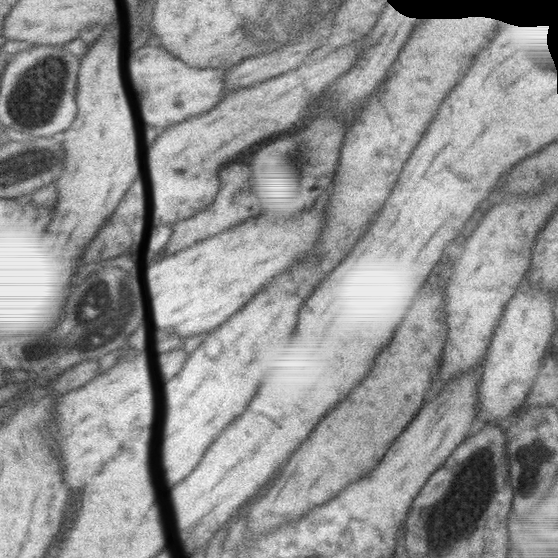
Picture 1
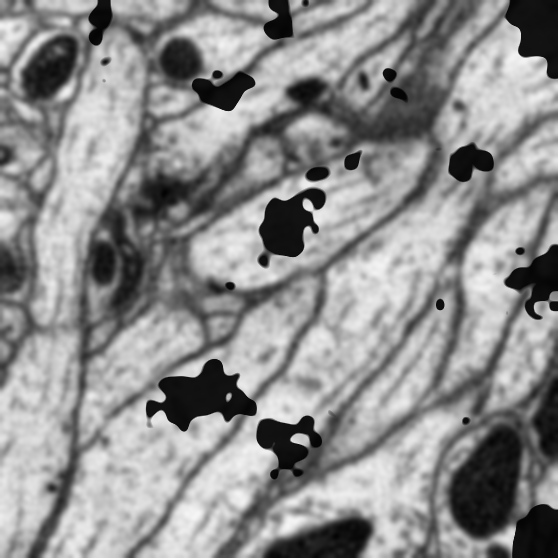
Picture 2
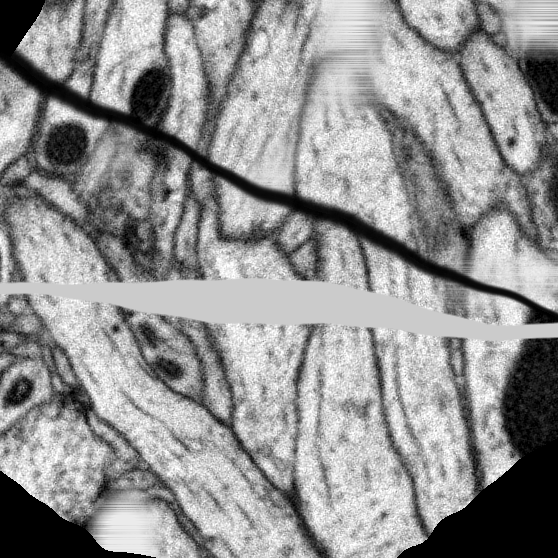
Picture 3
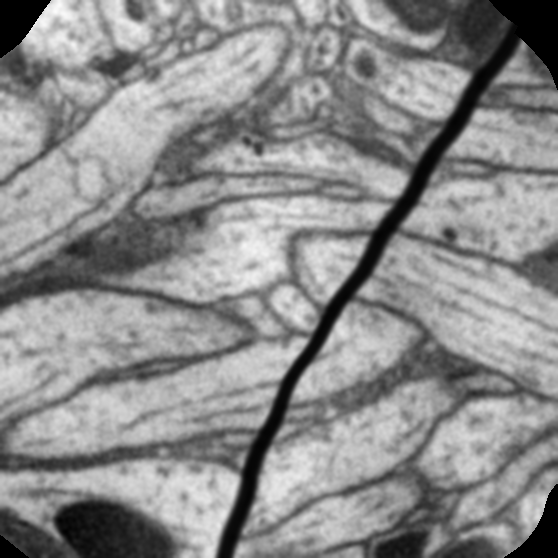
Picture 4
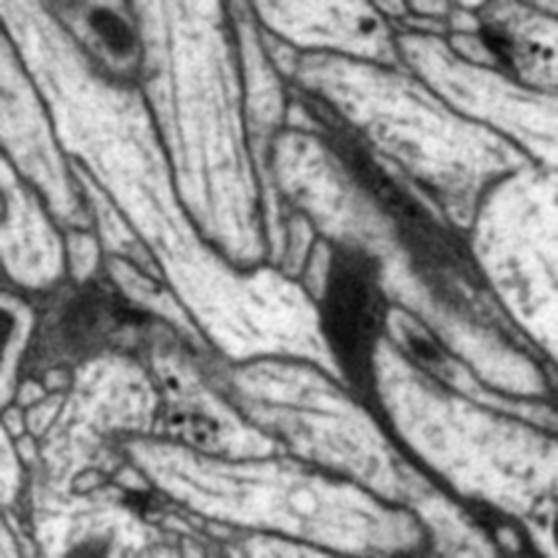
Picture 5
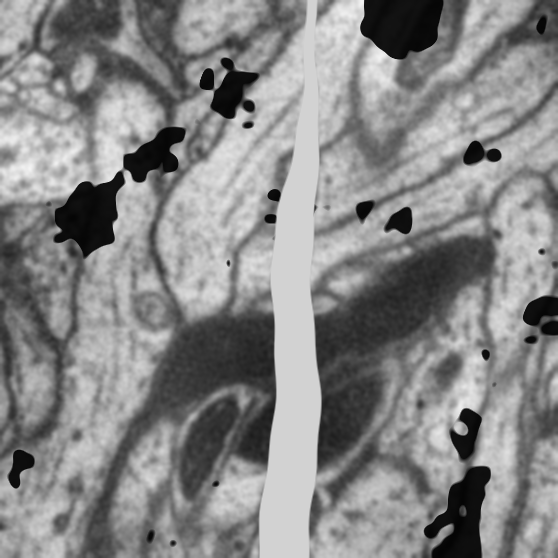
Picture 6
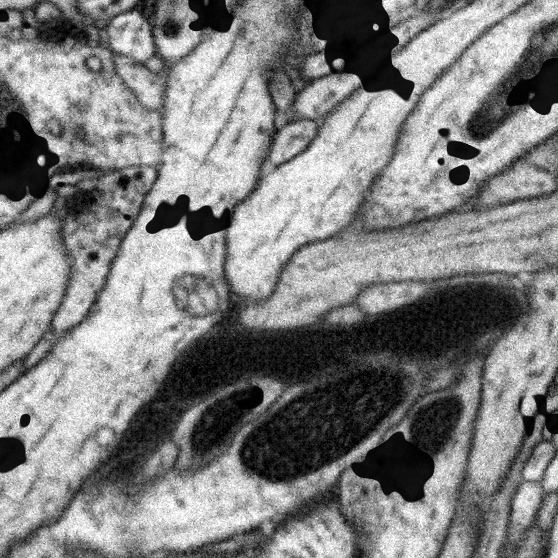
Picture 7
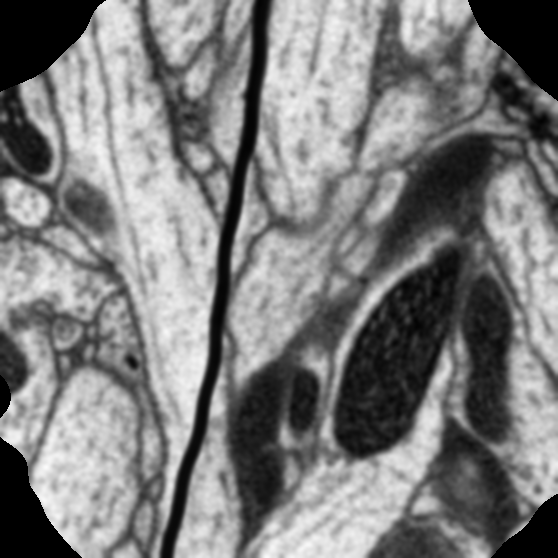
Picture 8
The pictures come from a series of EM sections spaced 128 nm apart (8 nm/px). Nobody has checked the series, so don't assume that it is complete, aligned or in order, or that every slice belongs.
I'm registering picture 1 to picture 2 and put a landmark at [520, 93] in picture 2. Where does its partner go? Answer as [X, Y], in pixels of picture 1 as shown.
[499, 127]

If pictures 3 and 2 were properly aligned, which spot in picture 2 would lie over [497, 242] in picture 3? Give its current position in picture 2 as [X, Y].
[406, 456]

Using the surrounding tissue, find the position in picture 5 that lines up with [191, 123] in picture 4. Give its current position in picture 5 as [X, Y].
[201, 453]

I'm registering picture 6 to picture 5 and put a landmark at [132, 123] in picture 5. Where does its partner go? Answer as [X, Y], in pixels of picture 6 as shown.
[350, 89]

